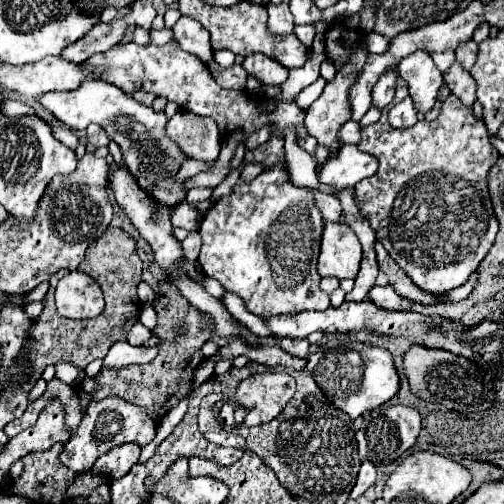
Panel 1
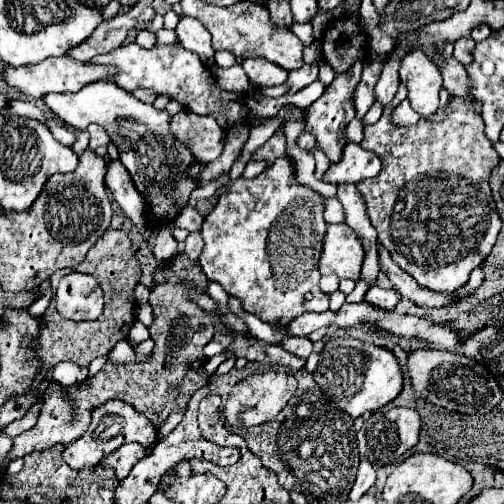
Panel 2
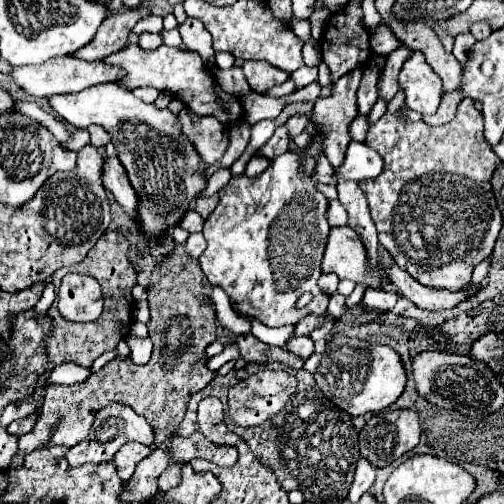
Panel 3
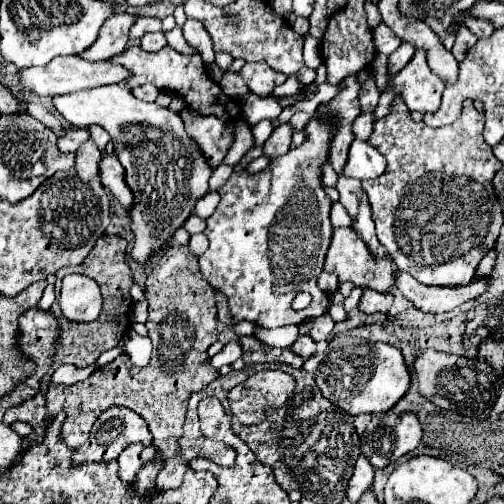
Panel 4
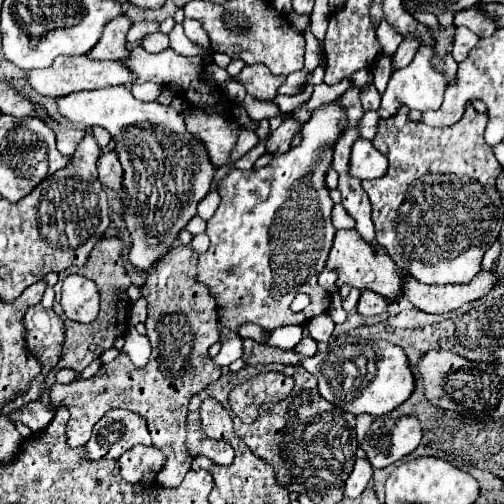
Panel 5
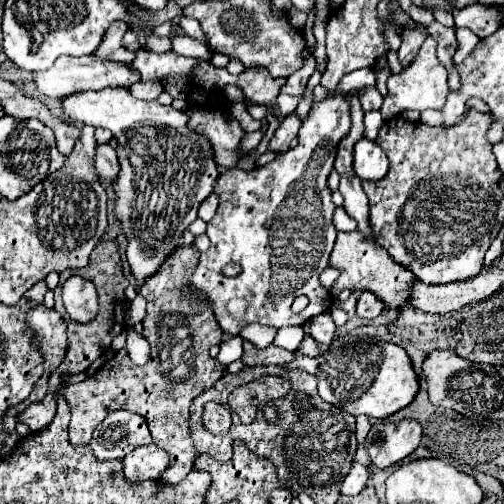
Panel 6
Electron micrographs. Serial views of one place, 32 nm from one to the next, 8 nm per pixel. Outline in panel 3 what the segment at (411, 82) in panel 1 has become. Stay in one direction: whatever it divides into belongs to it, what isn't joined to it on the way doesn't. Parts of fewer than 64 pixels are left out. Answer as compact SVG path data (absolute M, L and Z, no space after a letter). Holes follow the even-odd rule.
M420 50L412 52L412 56L404 62L398 82L400 82L400 88L404 88L406 104L412 110L420 112L422 116L434 114L438 110L442 80L426 62Z

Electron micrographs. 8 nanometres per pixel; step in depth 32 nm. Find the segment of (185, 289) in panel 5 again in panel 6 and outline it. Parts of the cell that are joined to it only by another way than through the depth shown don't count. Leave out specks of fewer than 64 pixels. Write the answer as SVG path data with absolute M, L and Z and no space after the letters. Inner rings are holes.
M178 246L164 260L164 266L148 276L148 282L140 286L140 294L148 300L148 314L142 322L142 336L146 336L152 346L150 360L142 368L134 366L126 350L120 350L94 376L76 384L62 384L56 390L56 400L64 396L72 410L72 420L68 426L72 446L88 444L92 430L106 418L110 410L122 408L144 416L154 444L172 456L168 472L160 476L160 482L172 486L186 478L198 456L188 436L190 402L202 390L210 388L218 378L222 378L224 370L224 366L208 354L208 348L220 344L222 336L212 308L208 308L208 304L196 304L196 300L184 292L184 288L188 288L188 276L192 276L198 266L198 258L200 252L196 252L192 246Z

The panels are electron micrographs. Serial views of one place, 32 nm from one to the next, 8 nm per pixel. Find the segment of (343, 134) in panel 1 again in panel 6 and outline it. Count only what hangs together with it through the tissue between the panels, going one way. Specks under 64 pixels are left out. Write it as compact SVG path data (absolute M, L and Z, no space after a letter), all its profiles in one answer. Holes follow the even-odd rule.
M366 112L366 116L364 116L364 136L374 140L378 130L380 130L380 124L382 124L380 112Z

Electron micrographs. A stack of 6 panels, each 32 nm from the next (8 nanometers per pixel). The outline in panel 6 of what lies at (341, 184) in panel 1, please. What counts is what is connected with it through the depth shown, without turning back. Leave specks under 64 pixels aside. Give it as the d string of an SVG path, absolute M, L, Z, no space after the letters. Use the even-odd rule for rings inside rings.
M362 138L354 146L352 168L362 180L380 180L388 172L388 158L372 140Z

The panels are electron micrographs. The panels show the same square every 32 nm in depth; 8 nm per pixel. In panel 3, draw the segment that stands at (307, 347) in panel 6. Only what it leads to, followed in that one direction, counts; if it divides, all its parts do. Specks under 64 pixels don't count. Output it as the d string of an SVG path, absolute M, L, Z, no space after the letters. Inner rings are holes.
M294 336L292 340L286 342L286 350L290 350L292 354L300 356L300 358L308 358L312 352L314 352L314 342L308 338L308 336Z

